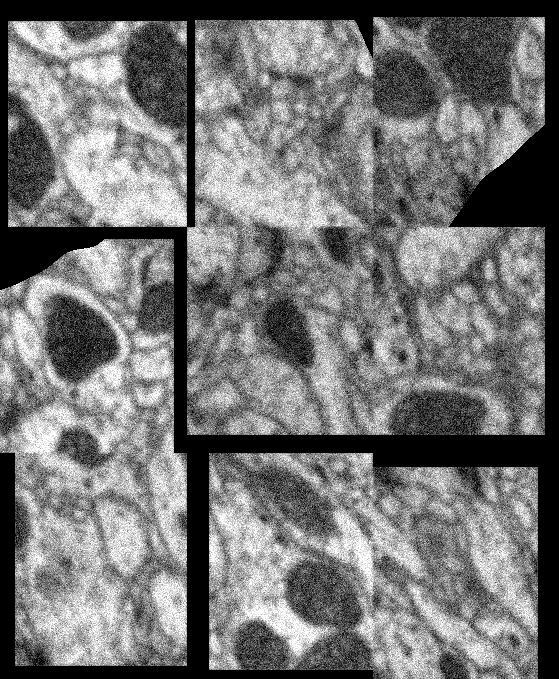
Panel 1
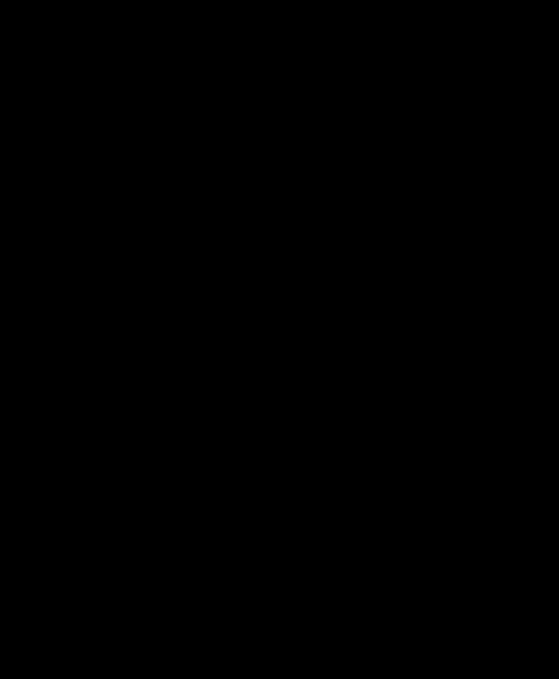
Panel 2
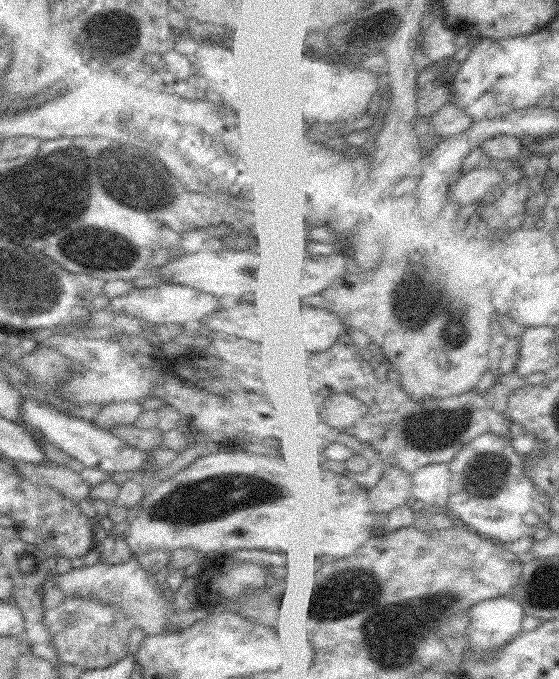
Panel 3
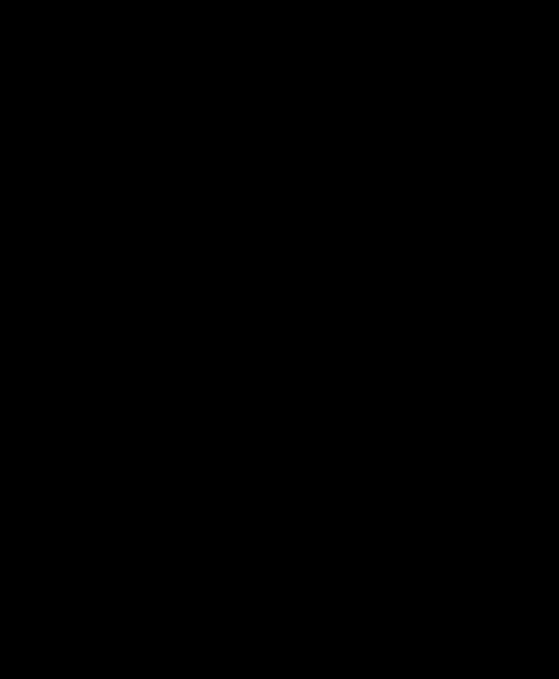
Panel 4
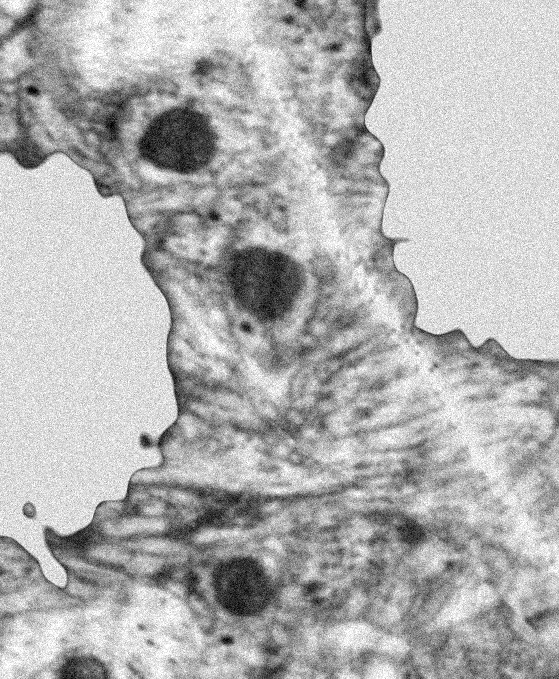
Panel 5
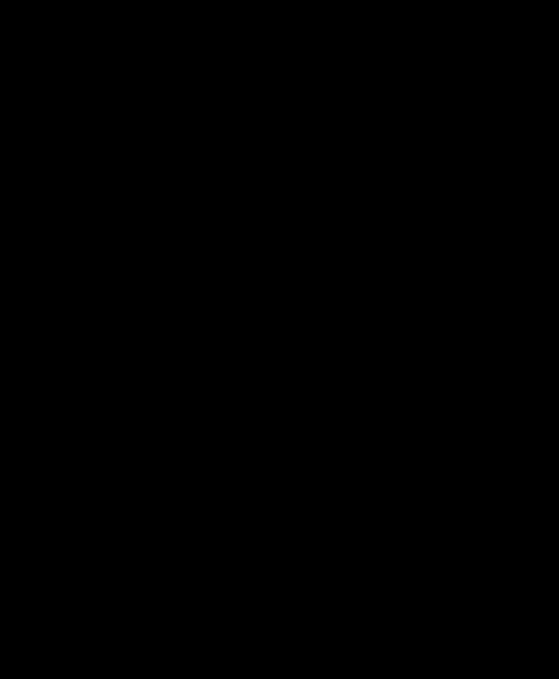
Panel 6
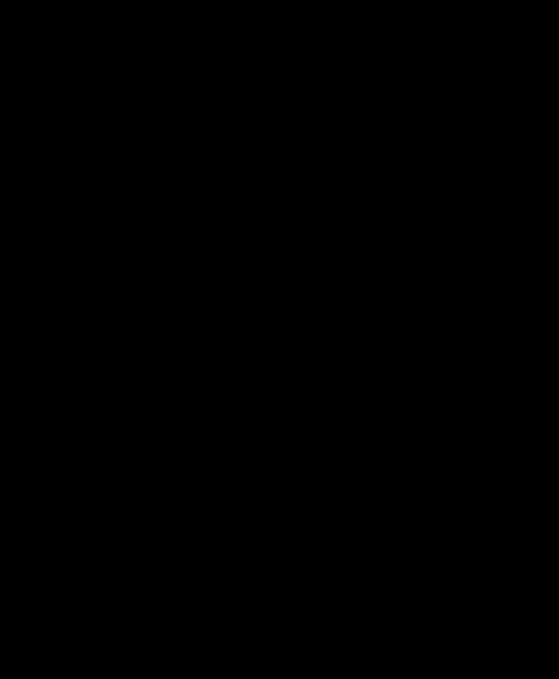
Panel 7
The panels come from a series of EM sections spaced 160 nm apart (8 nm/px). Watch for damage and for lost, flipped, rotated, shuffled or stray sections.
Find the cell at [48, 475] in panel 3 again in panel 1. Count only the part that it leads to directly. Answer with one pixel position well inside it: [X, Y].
[381, 582]

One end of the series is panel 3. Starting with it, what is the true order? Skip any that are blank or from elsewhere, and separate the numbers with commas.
3, 1, 5

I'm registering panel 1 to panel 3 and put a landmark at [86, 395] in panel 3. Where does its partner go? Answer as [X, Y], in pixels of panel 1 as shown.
[471, 558]

